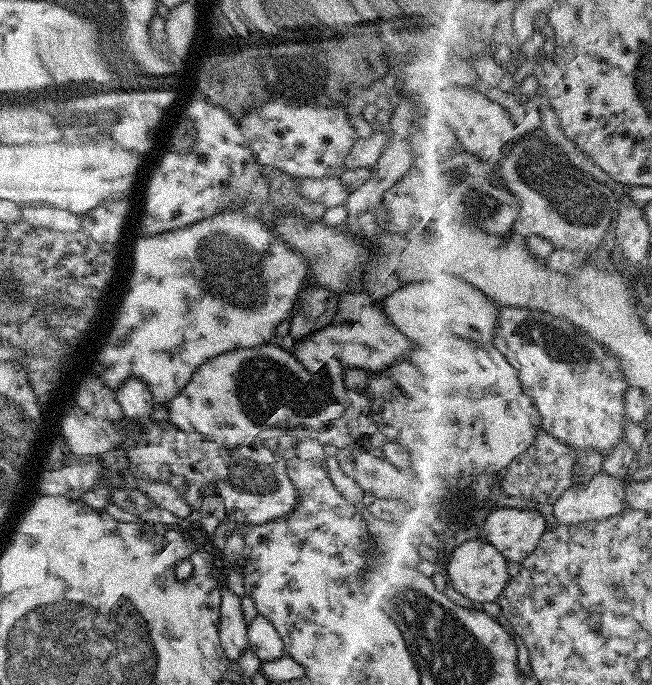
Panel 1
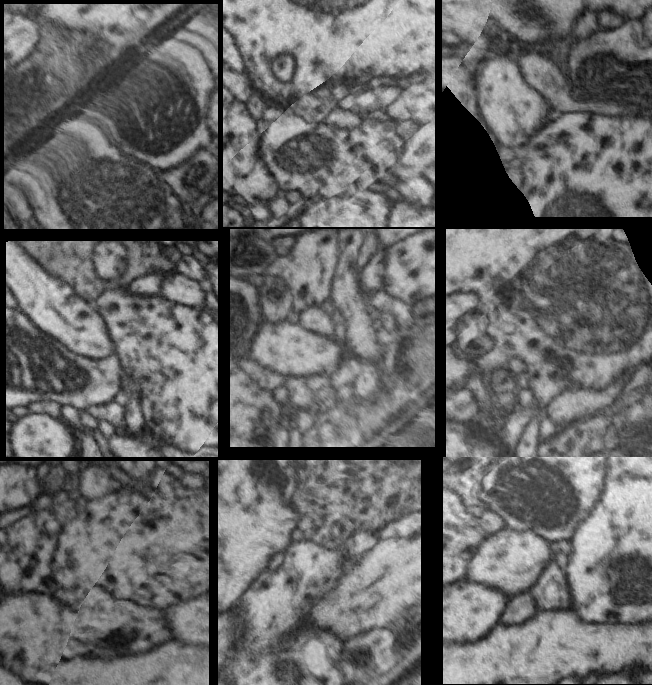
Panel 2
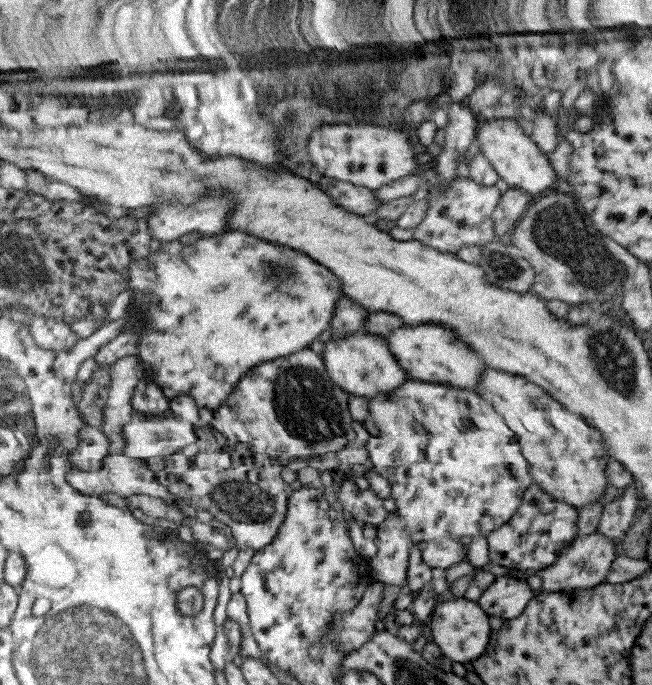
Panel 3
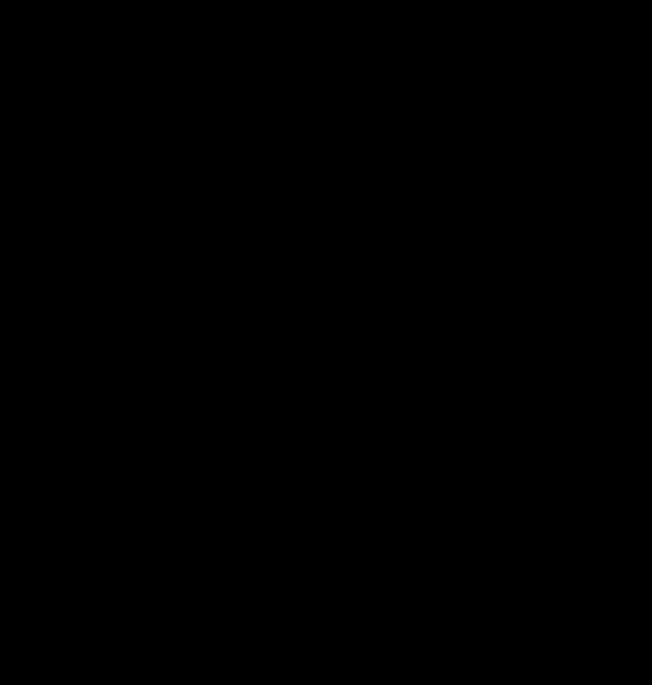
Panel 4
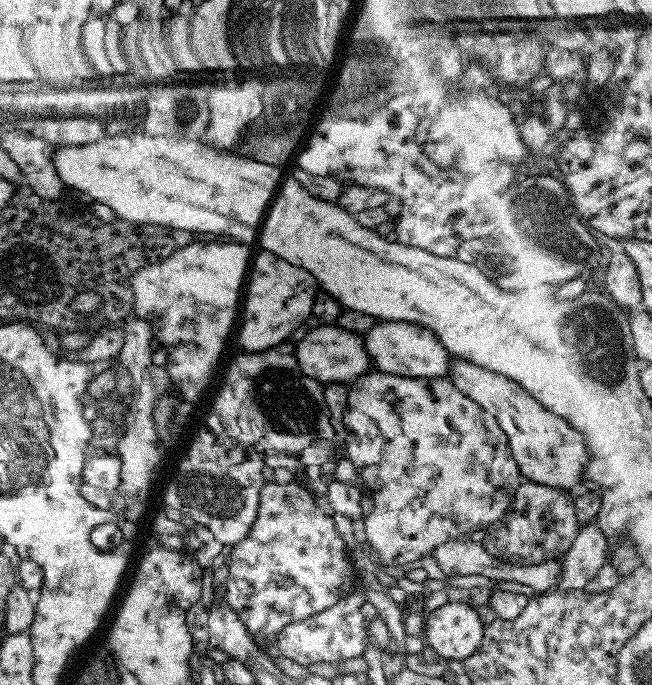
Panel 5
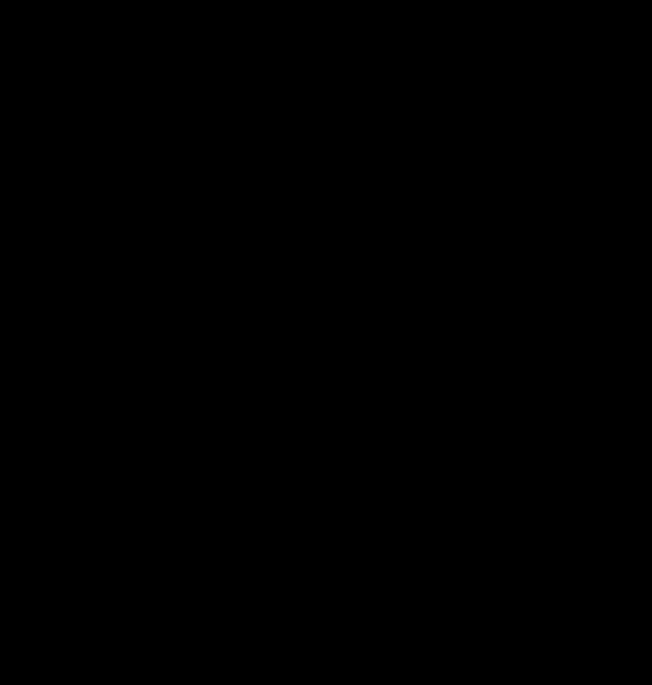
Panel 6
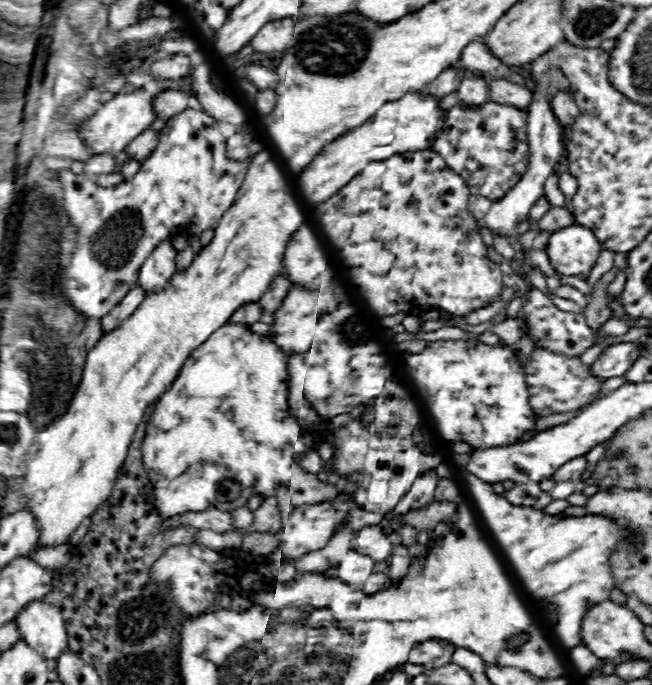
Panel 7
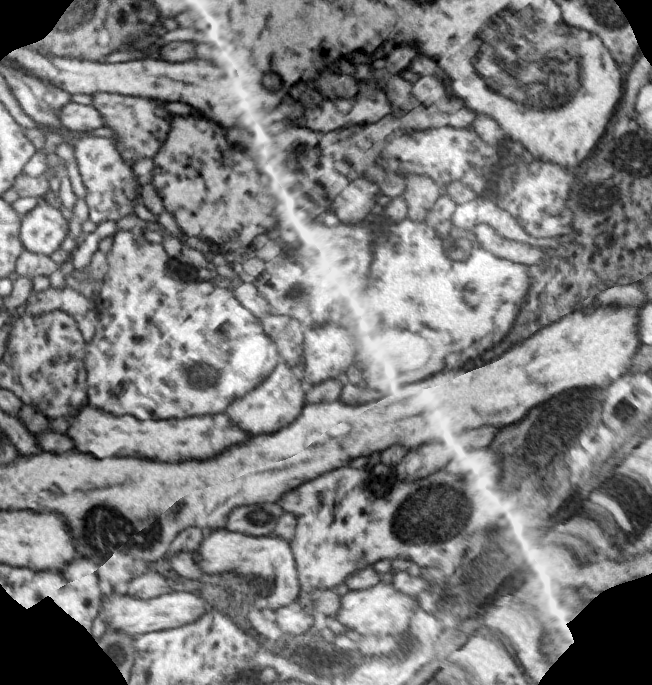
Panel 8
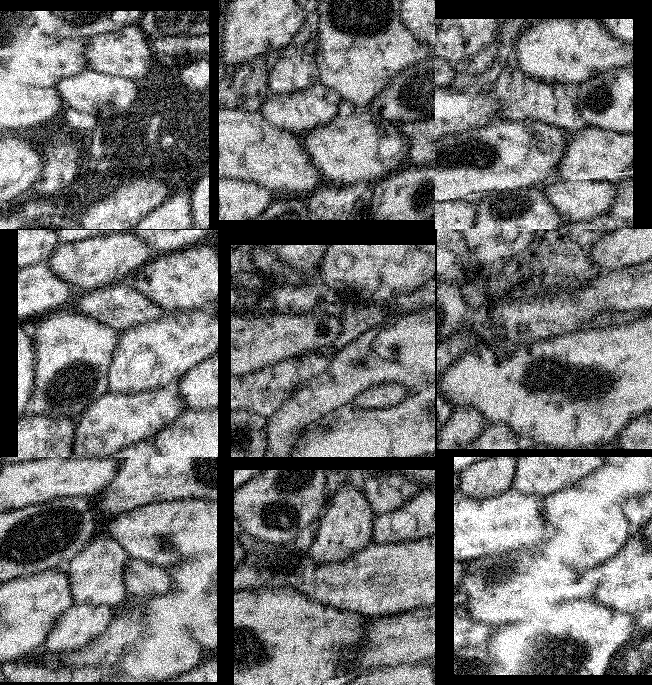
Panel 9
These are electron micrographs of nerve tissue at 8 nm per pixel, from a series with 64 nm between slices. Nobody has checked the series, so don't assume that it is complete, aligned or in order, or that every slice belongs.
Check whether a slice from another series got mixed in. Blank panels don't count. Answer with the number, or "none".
9

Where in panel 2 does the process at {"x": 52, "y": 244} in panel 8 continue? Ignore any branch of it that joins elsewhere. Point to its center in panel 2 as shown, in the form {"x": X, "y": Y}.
{"x": 42, "y": 443}

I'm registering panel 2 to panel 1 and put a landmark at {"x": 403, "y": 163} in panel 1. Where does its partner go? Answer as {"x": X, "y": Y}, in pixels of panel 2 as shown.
{"x": 336, "y": 294}

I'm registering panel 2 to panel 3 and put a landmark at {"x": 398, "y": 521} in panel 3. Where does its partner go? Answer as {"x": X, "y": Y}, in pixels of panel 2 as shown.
{"x": 145, "y": 486}

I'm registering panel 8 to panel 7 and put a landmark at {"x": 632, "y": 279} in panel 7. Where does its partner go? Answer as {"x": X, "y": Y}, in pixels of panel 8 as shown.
{"x": 11, "y": 172}

